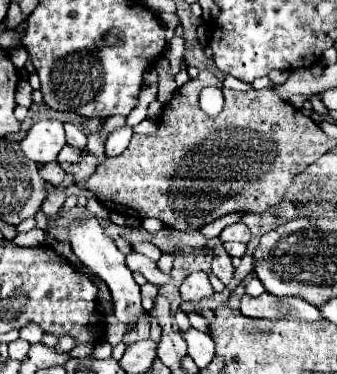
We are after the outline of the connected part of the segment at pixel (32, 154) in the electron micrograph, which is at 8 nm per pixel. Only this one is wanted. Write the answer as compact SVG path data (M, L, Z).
M58 120L36 122L24 140L20 142L22 152L36 164L56 162L58 152L64 148L64 126Z

